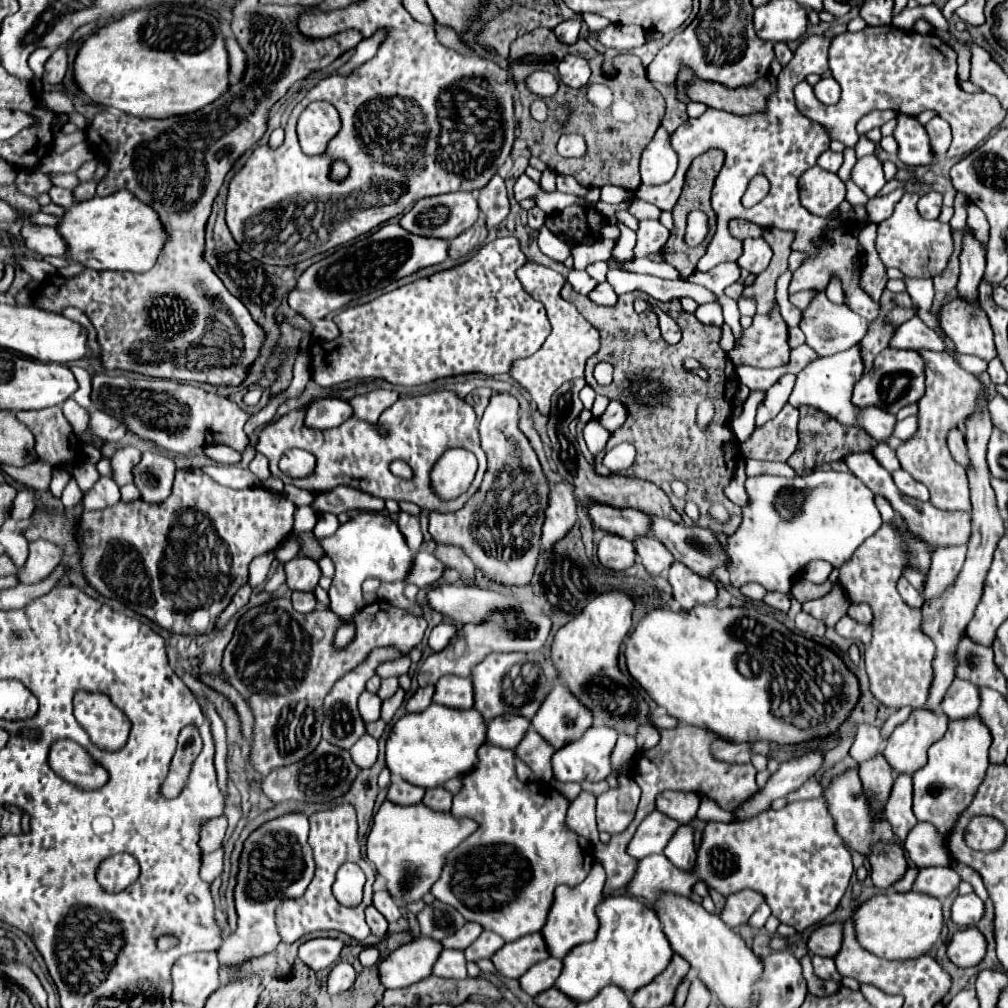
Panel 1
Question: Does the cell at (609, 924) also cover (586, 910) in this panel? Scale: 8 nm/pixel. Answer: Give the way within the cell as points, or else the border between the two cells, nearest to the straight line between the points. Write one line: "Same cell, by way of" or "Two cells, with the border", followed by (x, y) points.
Two cells, with the border (563, 959), (574, 947), (593, 941), (597, 937), (600, 928), (597, 908), (599, 904), (603, 903), (605, 896)

